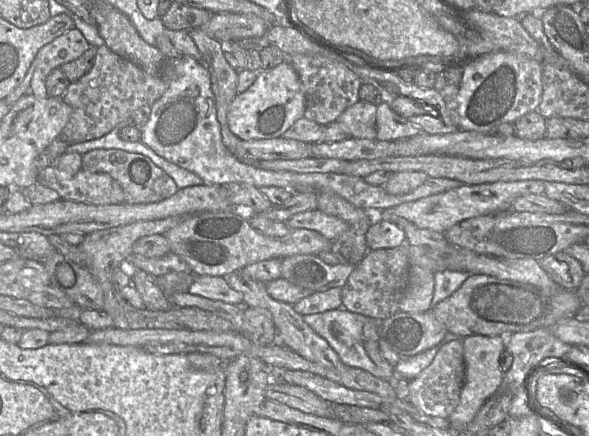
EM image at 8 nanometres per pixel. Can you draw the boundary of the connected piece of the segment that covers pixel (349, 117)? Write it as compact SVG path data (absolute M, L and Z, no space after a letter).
M359 100L336 121L350 137L373 140L377 139L376 112L377 105Z

